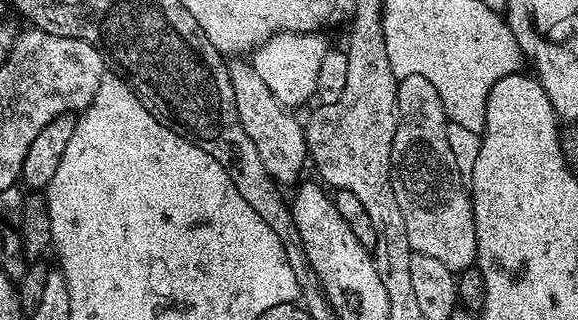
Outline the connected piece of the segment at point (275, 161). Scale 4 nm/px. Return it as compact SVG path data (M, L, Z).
M231 61L229 68L232 92L236 92L236 112L240 116L240 124L244 124L244 132L248 132L252 144L256 144L256 152L260 152L260 160L264 160L264 168L270 177L283 187L290 185L293 187L303 177L302 169L308 166L306 132L303 123L300 118L298 122L297 116L294 115L297 113L282 106L280 100L276 100L276 96L268 92L268 84L264 84L264 80L256 76L253 65L249 61Z

